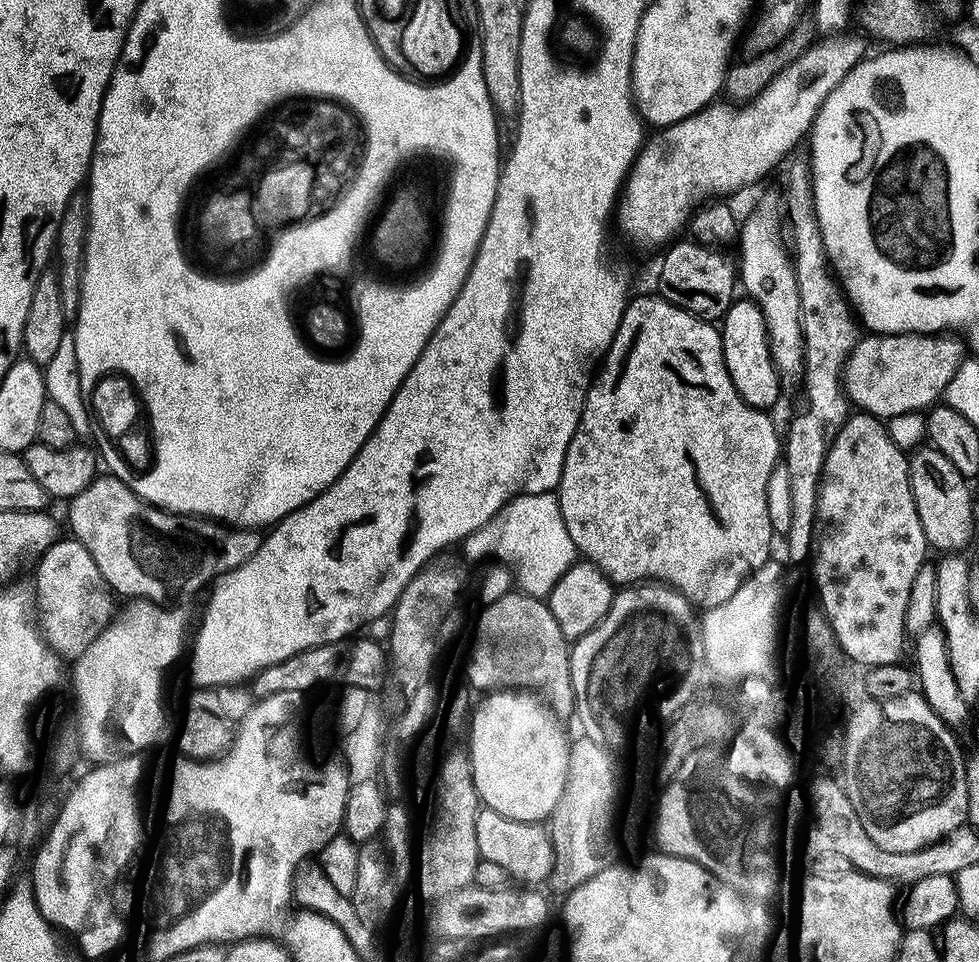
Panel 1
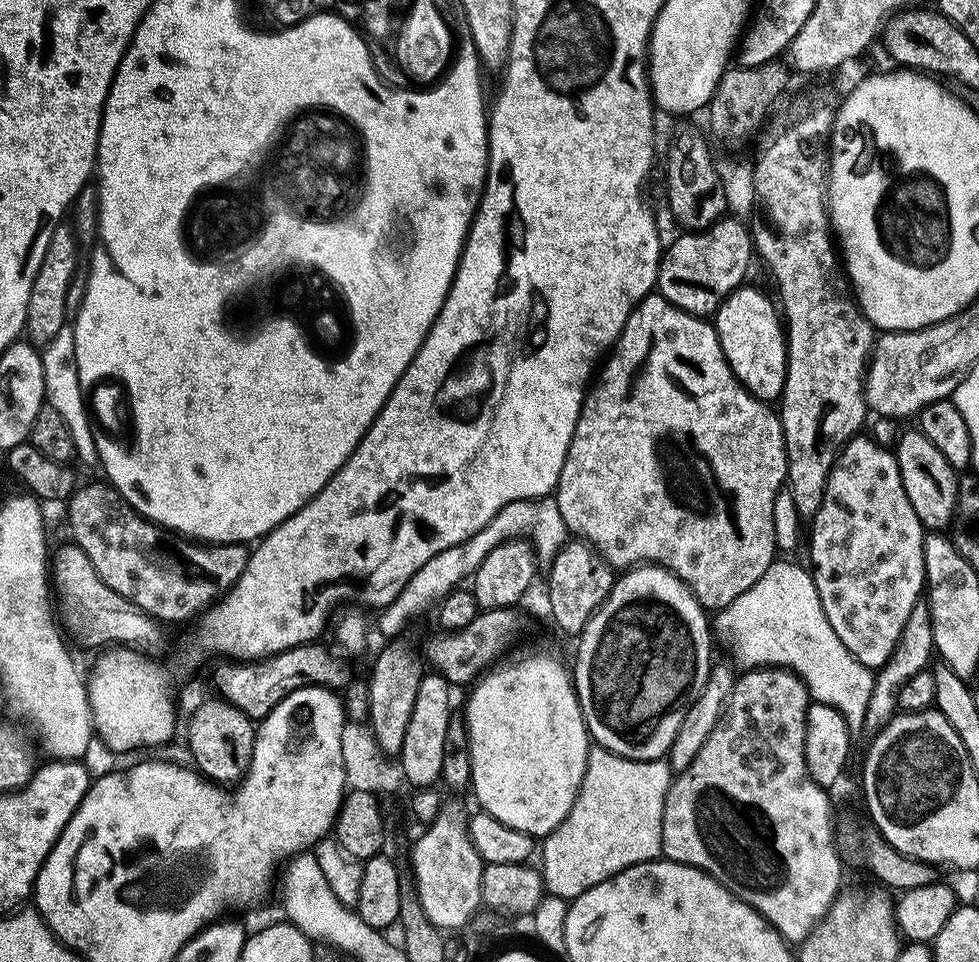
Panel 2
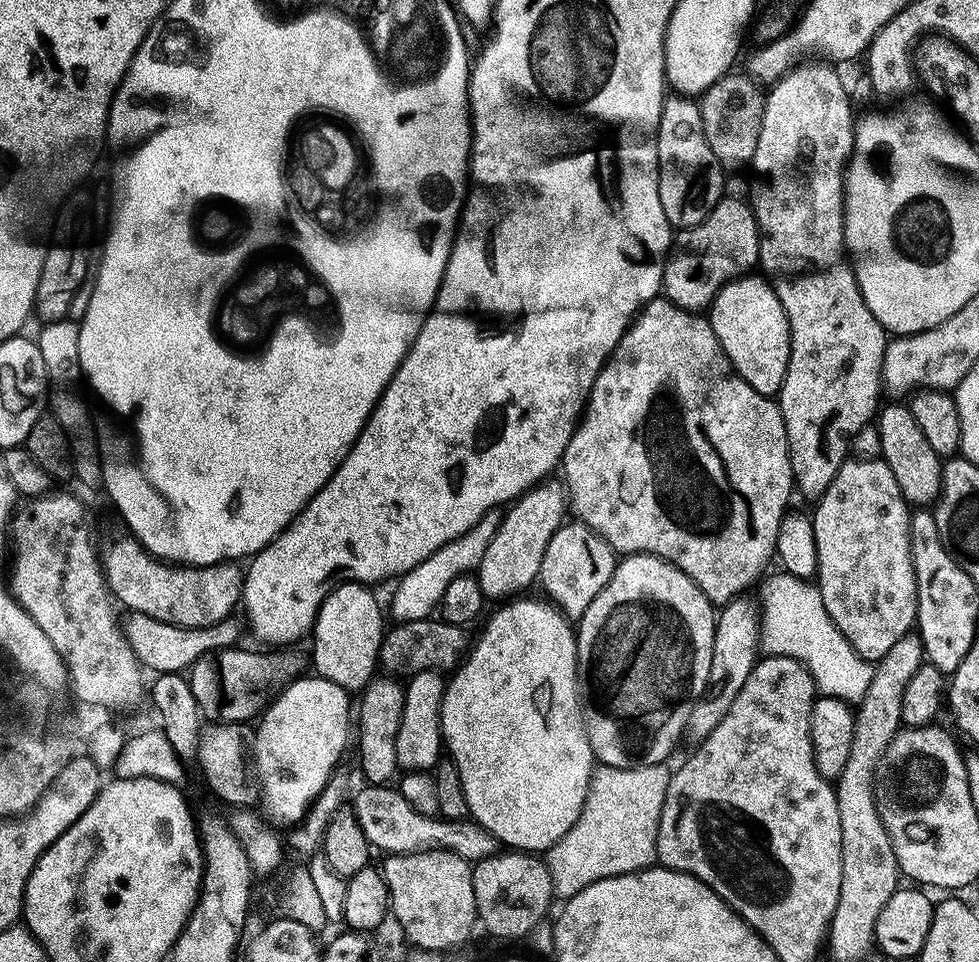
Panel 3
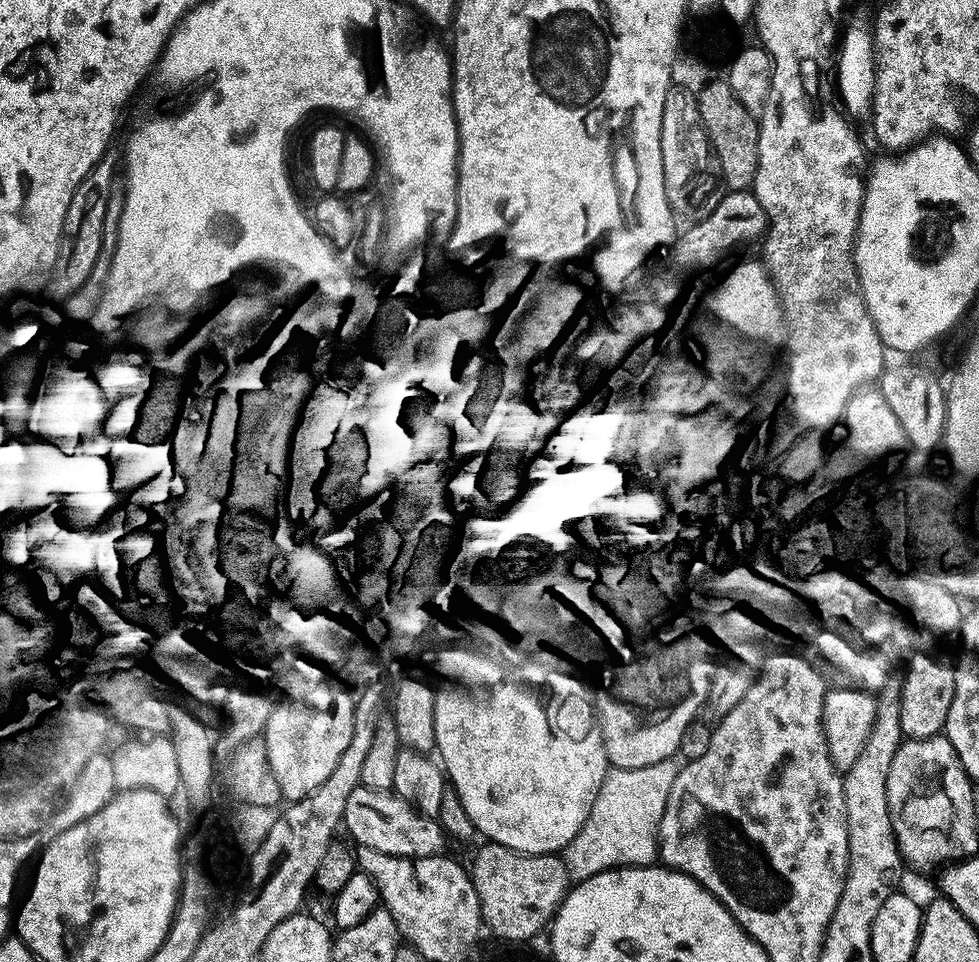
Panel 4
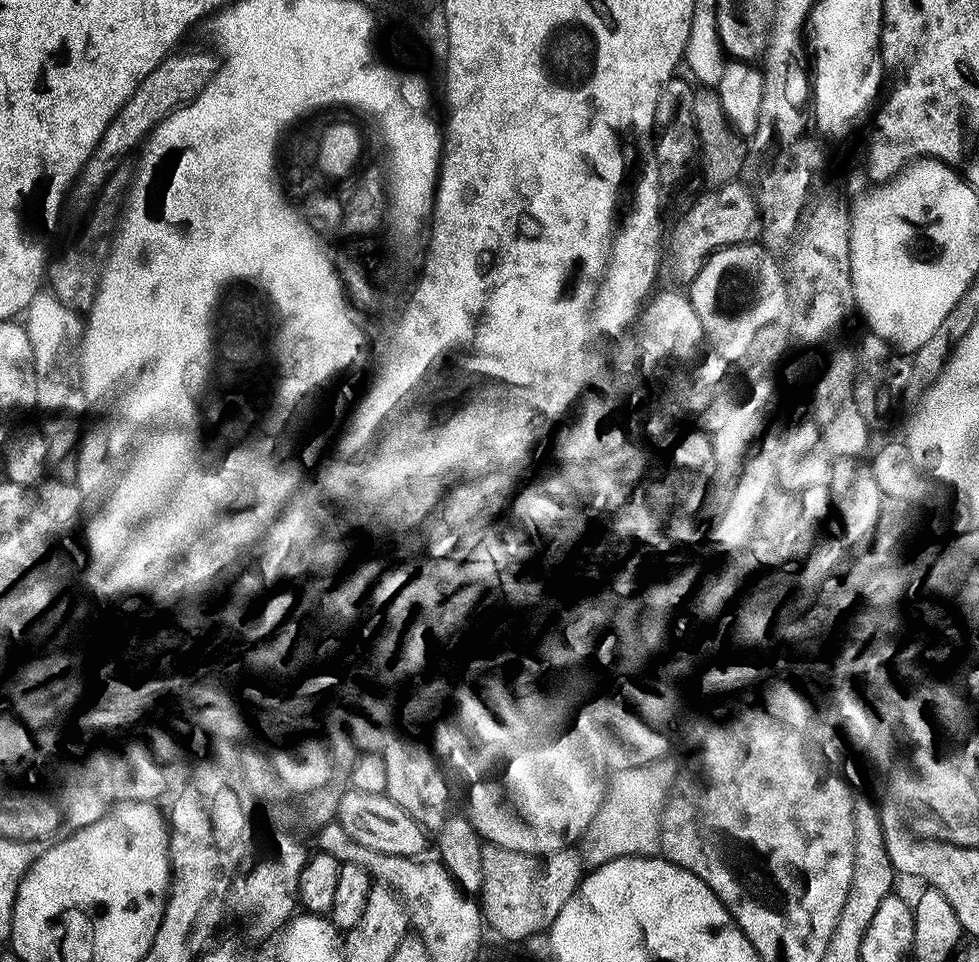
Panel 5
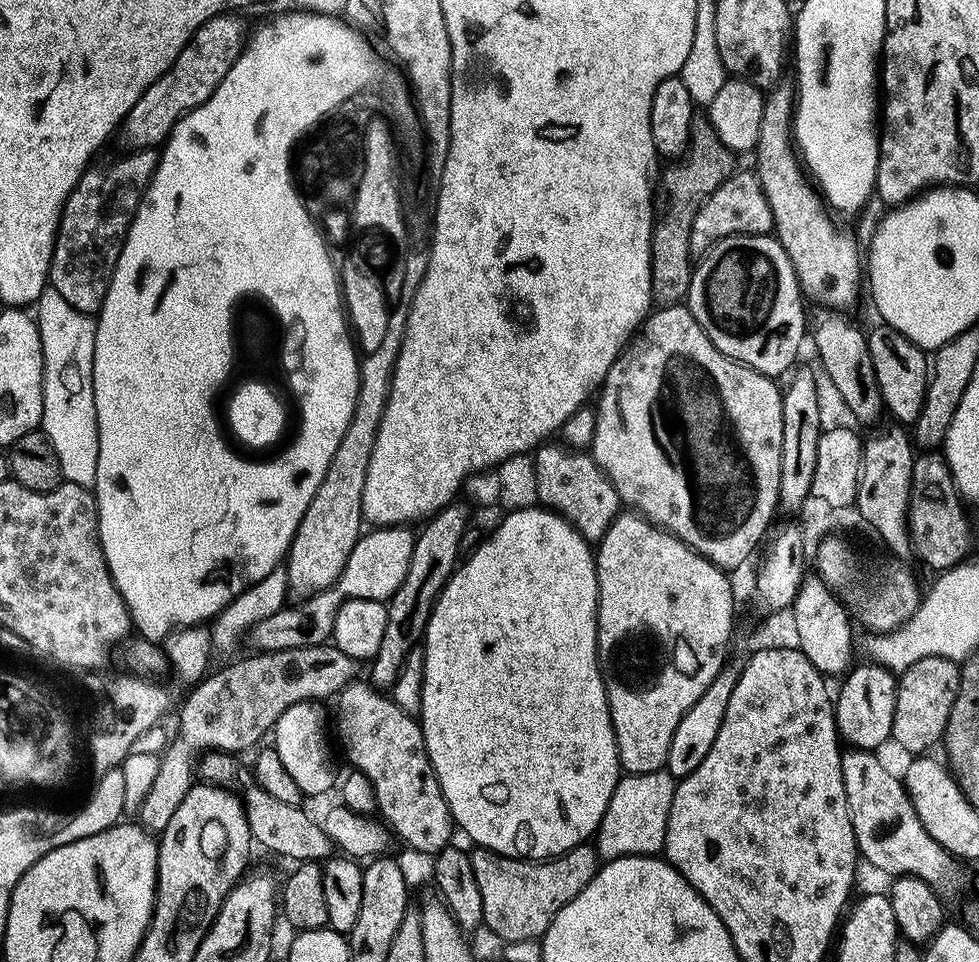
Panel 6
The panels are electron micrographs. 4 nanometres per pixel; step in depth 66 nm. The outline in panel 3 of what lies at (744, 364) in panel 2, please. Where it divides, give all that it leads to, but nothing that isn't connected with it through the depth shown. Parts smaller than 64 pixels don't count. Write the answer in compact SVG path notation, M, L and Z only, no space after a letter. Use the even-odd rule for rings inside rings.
M749 274L725 284L724 289L717 294L716 299L710 305L710 313L712 312L710 323L722 350L730 358L736 373L750 386L754 386L754 390L758 390L758 394L776 398L780 395L780 388L784 384L790 362L790 346L792 345L790 326L786 318L786 310L782 310L782 302L776 291L773 290L771 283L759 275L757 276Z

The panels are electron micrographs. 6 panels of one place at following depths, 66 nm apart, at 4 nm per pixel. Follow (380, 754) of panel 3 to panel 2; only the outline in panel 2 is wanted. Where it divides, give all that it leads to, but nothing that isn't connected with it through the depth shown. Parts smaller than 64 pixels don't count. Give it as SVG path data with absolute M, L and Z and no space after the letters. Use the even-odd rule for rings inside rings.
M400 642L389 643L392 644L389 648L381 650L380 657L372 664L372 673L366 676L369 692L366 724L371 729L377 746L388 758L399 757L402 742L406 742L406 726L410 726L410 714L414 714L418 686L426 675L421 657L416 657L406 645L396 643Z

